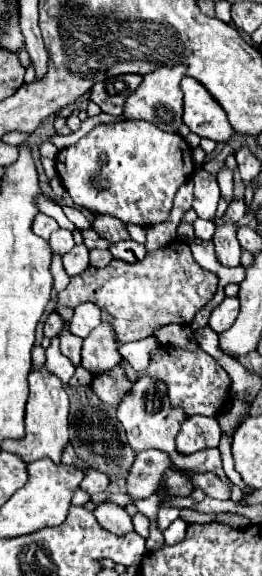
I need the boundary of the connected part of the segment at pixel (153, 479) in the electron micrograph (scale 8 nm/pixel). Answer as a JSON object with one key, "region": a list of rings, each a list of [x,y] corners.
{"region":[[[158,450],[140,452],[130,468],[130,474],[126,476],[126,494],[130,496],[130,502],[152,496],[158,488],[162,472],[168,468],[172,468],[172,462],[164,452]]]}

